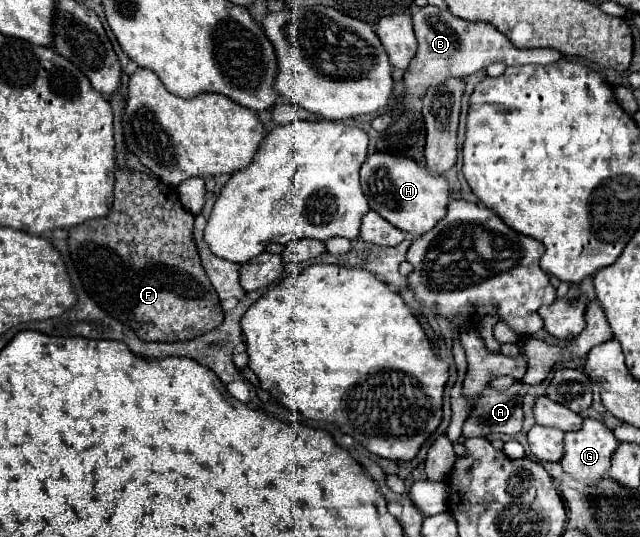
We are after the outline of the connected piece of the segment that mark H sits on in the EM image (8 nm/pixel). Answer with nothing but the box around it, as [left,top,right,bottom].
[360,153,452,237]

